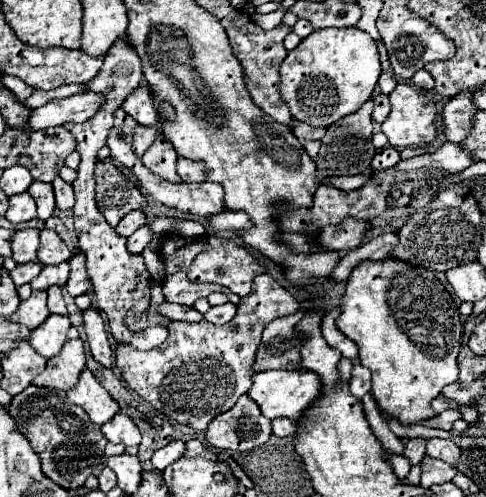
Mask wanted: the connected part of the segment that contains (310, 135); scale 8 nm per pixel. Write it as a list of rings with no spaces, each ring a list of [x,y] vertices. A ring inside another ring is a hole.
[[[297,123],[293,127],[293,135],[299,139],[299,141],[307,141],[307,139],[321,139],[325,135],[325,129],[323,127],[311,127],[307,123]]]

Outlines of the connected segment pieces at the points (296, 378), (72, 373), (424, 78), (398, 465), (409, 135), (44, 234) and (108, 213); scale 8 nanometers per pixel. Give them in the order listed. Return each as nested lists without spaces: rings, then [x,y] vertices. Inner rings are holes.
[[[263,371],[253,375],[253,387],[249,389],[249,397],[259,405],[261,413],[267,419],[275,417],[289,417],[295,423],[301,421],[303,413],[321,397],[323,383],[319,381],[319,375],[311,371]]]
[[[73,339],[67,341],[63,351],[47,361],[47,369],[33,379],[33,385],[37,387],[57,387],[63,391],[69,391],[77,381],[79,375],[85,369],[85,351],[83,341]]]
[[[425,69],[417,71],[417,73],[411,77],[411,81],[413,81],[413,85],[419,87],[419,89],[433,89],[433,77],[431,77]]]
[[[385,453],[385,459],[391,463],[391,467],[393,467],[393,471],[395,471],[395,475],[397,475],[399,479],[403,479],[403,477],[409,473],[409,469],[411,469],[411,463],[409,463],[409,459],[407,459],[405,455]]]
[[[399,83],[395,91],[389,95],[391,99],[391,113],[389,117],[381,123],[381,131],[387,135],[389,145],[395,149],[405,149],[405,147],[425,147],[431,145],[437,139],[437,107],[431,99],[427,99],[421,91],[407,83]]]
[[[41,231],[41,245],[37,251],[37,259],[43,265],[59,265],[69,261],[71,251],[61,241],[61,237],[55,231]]]
[[[99,161],[95,169],[95,201],[105,217],[105,221],[115,227],[117,221],[131,209],[145,209],[147,199],[139,193],[135,183],[131,183],[113,163]]]

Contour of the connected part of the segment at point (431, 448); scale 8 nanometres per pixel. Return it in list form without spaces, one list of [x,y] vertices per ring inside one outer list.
[[[429,439],[427,441],[427,453],[429,453],[429,457],[441,459],[441,461],[455,467],[455,463],[459,461],[461,449],[457,445],[453,445],[451,439]]]

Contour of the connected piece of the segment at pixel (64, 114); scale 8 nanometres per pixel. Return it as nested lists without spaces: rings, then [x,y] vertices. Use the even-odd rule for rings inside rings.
[[[85,91],[67,99],[49,101],[47,105],[33,109],[29,115],[29,125],[37,129],[47,129],[55,125],[71,123],[85,123],[93,117],[93,113],[103,105],[103,95],[95,95],[93,91]]]

